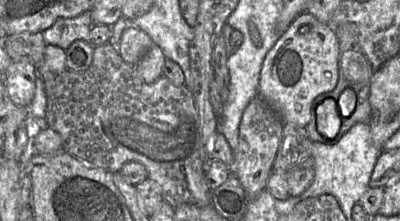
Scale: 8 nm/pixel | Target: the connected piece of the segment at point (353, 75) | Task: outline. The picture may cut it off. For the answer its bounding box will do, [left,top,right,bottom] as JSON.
[306,24,374,143]

